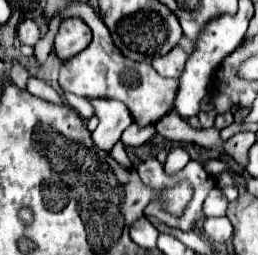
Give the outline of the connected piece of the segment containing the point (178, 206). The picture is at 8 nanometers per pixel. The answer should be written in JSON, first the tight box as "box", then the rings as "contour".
{"box":[164,181,192,215],"contour":[[[182,181],[182,183],[178,183],[176,187],[172,187],[172,189],[168,189],[166,193],[164,193],[164,207],[172,213],[172,215],[180,215],[182,211],[184,211],[184,207],[186,207],[186,203],[190,201],[190,197],[192,197],[192,189],[190,189],[190,185],[186,183],[186,181]]]}

